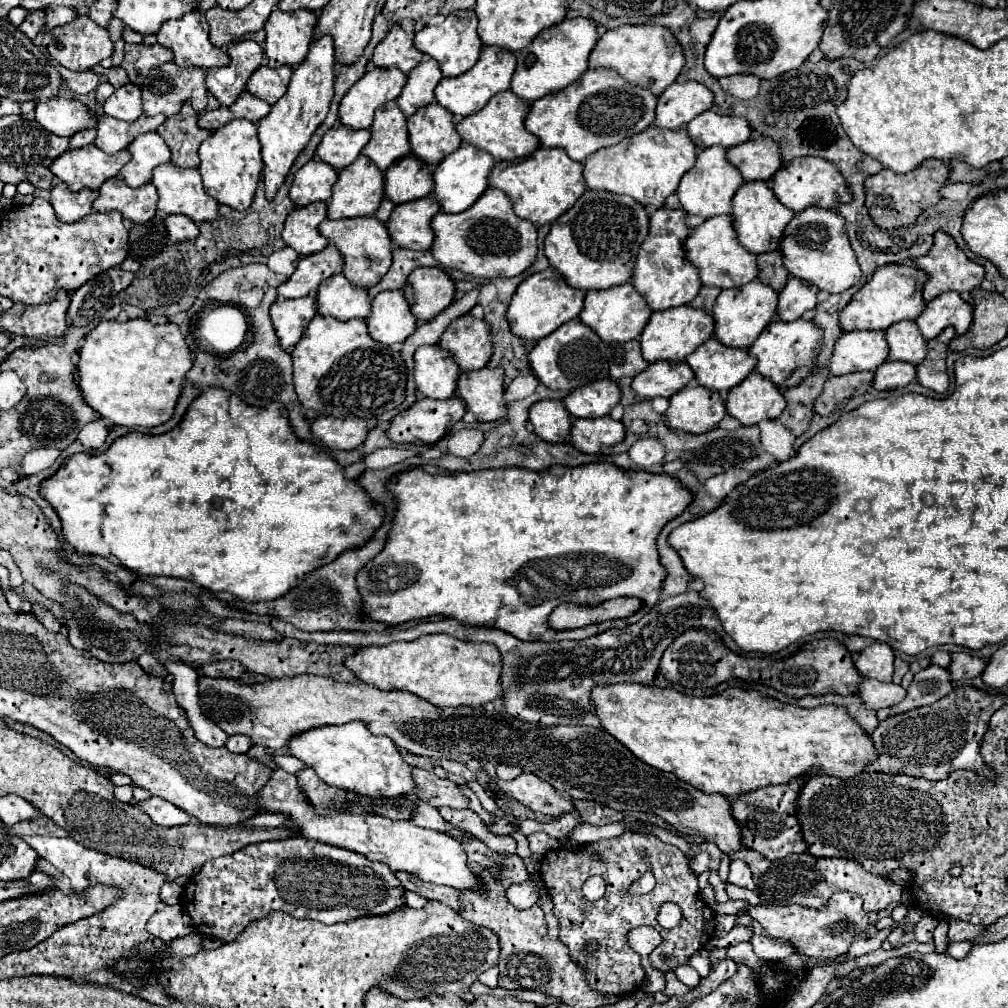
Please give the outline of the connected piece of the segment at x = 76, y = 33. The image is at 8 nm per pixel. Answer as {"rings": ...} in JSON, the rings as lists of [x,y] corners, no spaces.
{"rings":[[[80,16],[80,18],[76,18],[76,22],[68,24],[68,26],[60,26],[60,28],[52,28],[52,30],[44,32],[42,46],[48,50],[48,54],[60,66],[64,66],[68,70],[74,70],[74,72],[92,70],[94,64],[100,64],[104,58],[112,56],[112,40],[108,36],[108,30],[98,26],[88,16]]]}

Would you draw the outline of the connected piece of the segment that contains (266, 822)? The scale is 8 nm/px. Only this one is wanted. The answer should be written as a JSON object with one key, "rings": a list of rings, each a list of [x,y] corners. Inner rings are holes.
{"rings":[[[261,812],[258,813],[256,818],[250,818],[250,824],[252,826],[282,826],[284,824],[284,820],[288,817],[287,813],[268,813]]]}

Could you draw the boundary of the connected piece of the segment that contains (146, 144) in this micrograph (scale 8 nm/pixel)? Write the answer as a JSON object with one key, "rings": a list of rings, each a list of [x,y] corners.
{"rings":[[[156,132],[142,134],[128,146],[128,150],[132,154],[132,160],[122,168],[120,176],[132,188],[148,184],[152,180],[152,170],[160,164],[170,162],[172,156],[168,144]]]}

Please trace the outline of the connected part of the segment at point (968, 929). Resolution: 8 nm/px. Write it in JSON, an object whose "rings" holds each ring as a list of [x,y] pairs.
{"rings":[[[948,918],[950,930],[948,930],[948,942],[958,942],[958,940],[972,940],[976,938],[984,926],[974,926],[970,922],[958,920],[958,918]]]}

